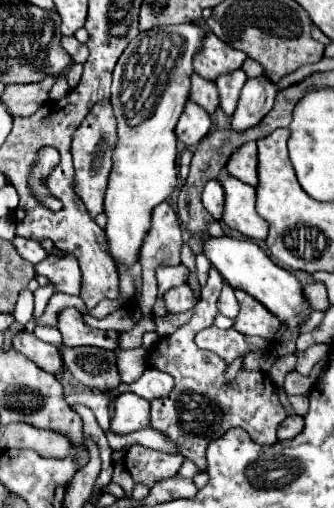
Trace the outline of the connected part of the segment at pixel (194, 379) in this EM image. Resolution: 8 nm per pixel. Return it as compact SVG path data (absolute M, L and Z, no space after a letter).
M212 267L210 275L208 275L208 283L200 289L200 303L196 305L192 319L184 327L178 327L172 335L162 337L158 341L158 345L148 351L148 359L146 359L148 367L154 367L154 369L164 371L164 373L174 377L174 389L166 397L158 397L158 399L150 401L150 427L160 431L160 433L164 433L166 437L170 437L170 441L176 443L178 453L184 455L186 459L194 461L200 471L206 469L206 455L204 453L206 453L206 447L212 441L212 437L220 437L228 429L240 427L258 445L272 445L272 443L278 441L276 439L278 425L286 419L286 411L280 405L280 399L278 399L278 393L276 393L276 385L272 383L272 379L266 373L244 373L244 369L242 369L242 373L236 373L236 377L230 383L224 383L224 373L228 369L228 363L224 359L220 359L216 353L212 353L212 351L198 349L196 343L194 343L194 335L204 327L204 301L218 301L222 285L224 283L222 283L220 273Z

